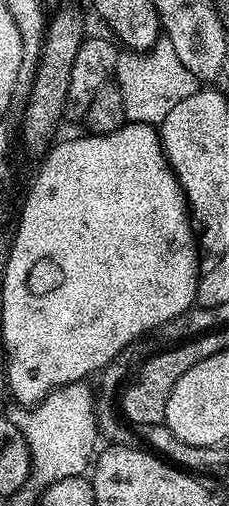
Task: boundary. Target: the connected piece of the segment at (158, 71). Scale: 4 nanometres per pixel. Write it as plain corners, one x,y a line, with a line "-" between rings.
164,37
158,38
147,52
121,54
114,81
121,89
127,122
153,127
168,117
173,106
190,97
200,87
199,80
182,65
172,43

